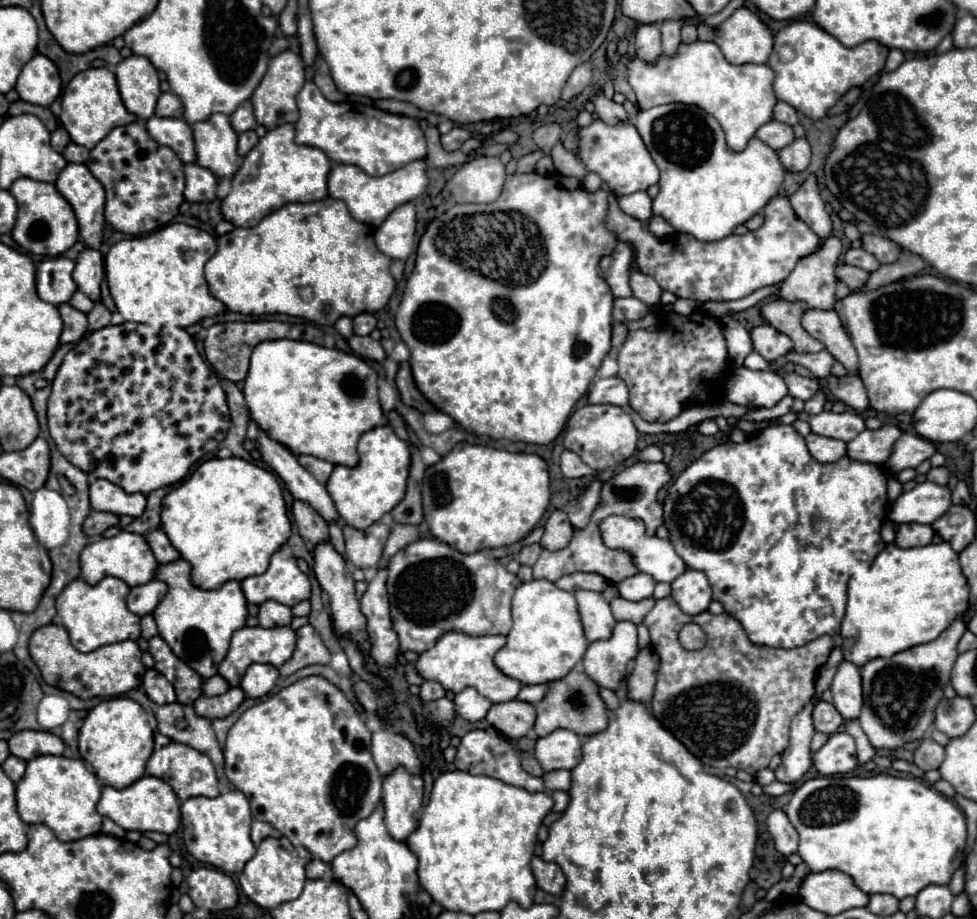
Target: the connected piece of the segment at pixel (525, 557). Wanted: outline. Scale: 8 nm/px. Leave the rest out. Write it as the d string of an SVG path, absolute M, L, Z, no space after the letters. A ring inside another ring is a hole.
M538 543L522 547L522 551L520 551L520 563L522 565L534 565L536 559L540 557L540 551L542 551L542 547Z

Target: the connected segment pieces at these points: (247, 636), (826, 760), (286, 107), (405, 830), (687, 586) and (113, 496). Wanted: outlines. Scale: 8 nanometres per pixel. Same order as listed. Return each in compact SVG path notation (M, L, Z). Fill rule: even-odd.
M260 625L258 627L242 627L242 629L234 631L230 649L228 649L224 661L218 665L218 673L230 683L230 687L234 687L242 679L242 673L246 671L248 665L268 663L268 665L280 667L292 657L294 647L296 647L296 633L292 631L292 627L272 627L272 629L264 629Z
M834 733L820 751L812 755L812 765L822 777L846 775L856 769L856 747L854 739L846 733Z
M284 51L284 53L276 55L276 57L272 57L270 63L268 63L266 75L262 77L260 85L256 87L256 91L250 97L256 121L260 125L264 125L266 129L272 129L274 125L282 125L282 123L296 123L298 121L296 95L302 89L304 81L306 79L304 79L304 67L302 67L300 55L296 55L292 51Z
M396 767L384 777L382 803L384 803L384 823L388 833L406 841L408 835L418 827L420 807L424 797L424 779L420 775L408 773L404 767Z
M686 569L672 583L672 597L688 615L698 615L712 603L712 587L702 571Z
M96 479L90 483L90 505L96 511L140 517L142 509L146 509L146 497L142 493L128 495L118 485L106 479Z

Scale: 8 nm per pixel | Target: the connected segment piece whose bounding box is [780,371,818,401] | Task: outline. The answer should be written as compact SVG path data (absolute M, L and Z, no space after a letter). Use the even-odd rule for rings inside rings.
M780 373L784 379L786 379L786 383L788 383L788 391L790 391L790 395L792 397L796 397L796 399L802 399L802 401L808 401L810 397L814 397L816 395L816 391L818 391L818 381L816 379L808 379L808 377L800 377L800 375L796 375L796 373Z

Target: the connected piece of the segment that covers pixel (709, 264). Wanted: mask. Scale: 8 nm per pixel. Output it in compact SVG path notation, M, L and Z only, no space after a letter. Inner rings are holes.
M608 193L608 215L604 225L616 239L632 243L634 259L638 253L638 269L656 279L662 289L672 291L676 297L702 303L742 299L756 289L778 285L792 273L802 257L812 255L820 247L820 237L796 217L786 195L776 195L764 207L764 223L760 229L744 235L728 235L720 241L698 241L688 233L674 233L660 239L650 233L648 223L622 213L614 193Z

